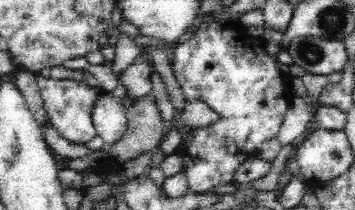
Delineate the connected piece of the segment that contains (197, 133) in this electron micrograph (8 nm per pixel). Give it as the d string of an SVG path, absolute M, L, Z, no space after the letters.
M204 17L192 38L177 43L171 48L174 52L171 60L172 71L185 93L187 103L193 103L198 98L202 98L202 101L208 103L219 116L219 119L208 128L200 130L192 127L194 140L181 143L183 147L179 150L183 153L182 161L184 161L182 171L188 175L190 193L202 194L215 186L232 182L234 171L242 161L254 158L260 144L276 138L284 122L294 93L289 84L289 78L276 68L277 61L266 53L262 42L261 37L244 34L244 30L226 28L224 24L211 22Z

